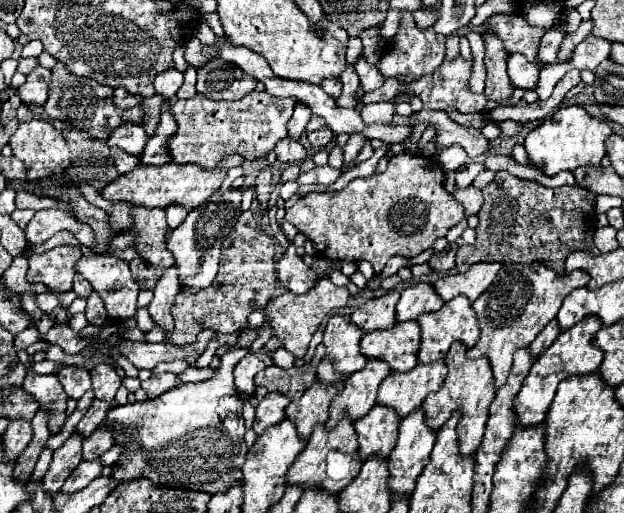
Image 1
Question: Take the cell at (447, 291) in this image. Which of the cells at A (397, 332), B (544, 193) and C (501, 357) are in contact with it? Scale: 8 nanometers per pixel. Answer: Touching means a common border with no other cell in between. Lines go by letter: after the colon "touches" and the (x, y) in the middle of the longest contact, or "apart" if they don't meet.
A: apart
B: touches (481, 262)
C: touches (488, 286)

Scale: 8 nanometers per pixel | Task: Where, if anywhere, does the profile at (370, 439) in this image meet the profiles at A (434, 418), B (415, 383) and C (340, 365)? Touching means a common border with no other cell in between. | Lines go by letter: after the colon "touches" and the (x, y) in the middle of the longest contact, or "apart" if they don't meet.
A: apart
B: touches (390, 408)
C: apart

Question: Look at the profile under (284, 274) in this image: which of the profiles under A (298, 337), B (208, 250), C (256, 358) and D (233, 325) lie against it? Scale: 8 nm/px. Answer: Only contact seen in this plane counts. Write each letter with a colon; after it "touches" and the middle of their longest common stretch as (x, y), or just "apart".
A: touches (308, 290)
B: apart
C: apart
D: touches (275, 267)

